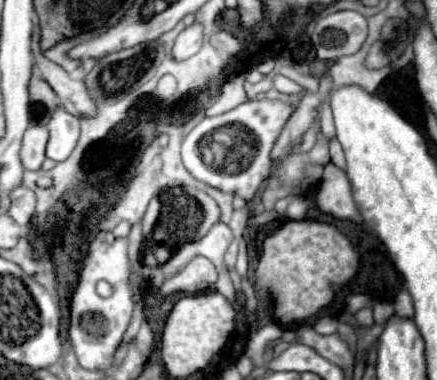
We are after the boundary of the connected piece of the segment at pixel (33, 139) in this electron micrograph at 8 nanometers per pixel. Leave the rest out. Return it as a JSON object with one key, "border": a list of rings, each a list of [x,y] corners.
{"border":[[[32,124],[26,132],[24,132],[24,142],[22,142],[22,150],[20,150],[20,158],[26,170],[38,170],[44,162],[44,150],[46,150],[46,142],[48,142],[48,128],[40,126],[40,124]]]}

